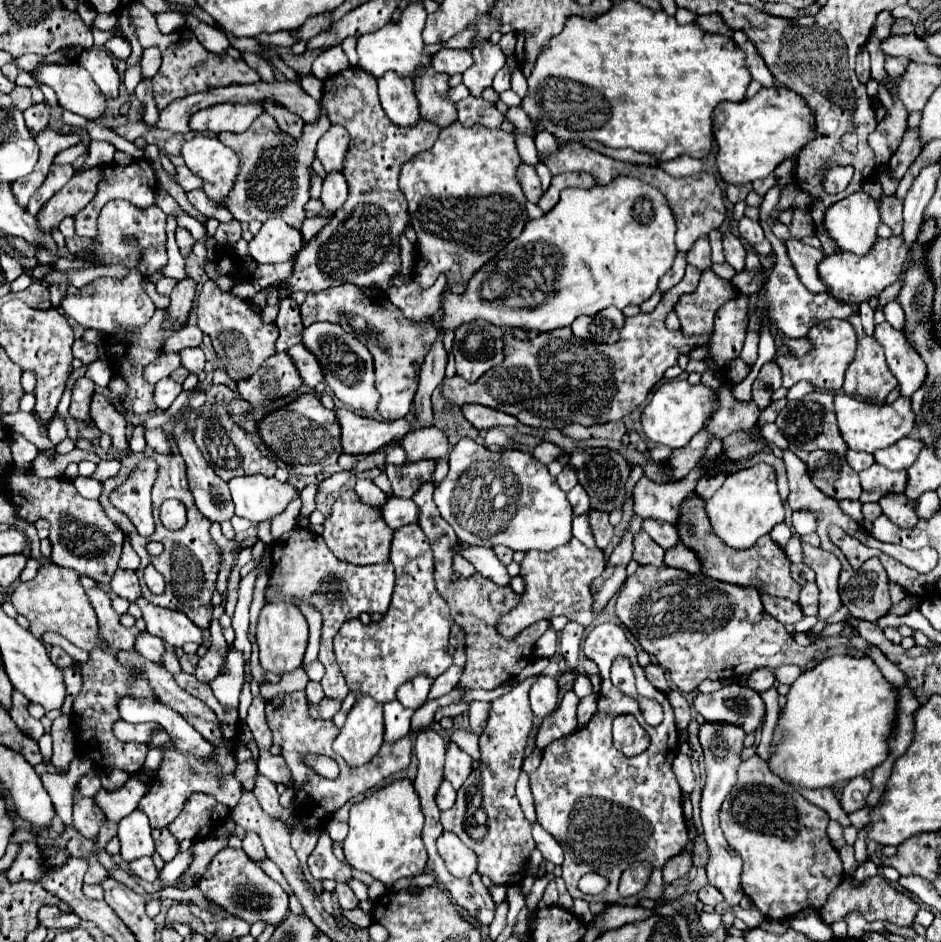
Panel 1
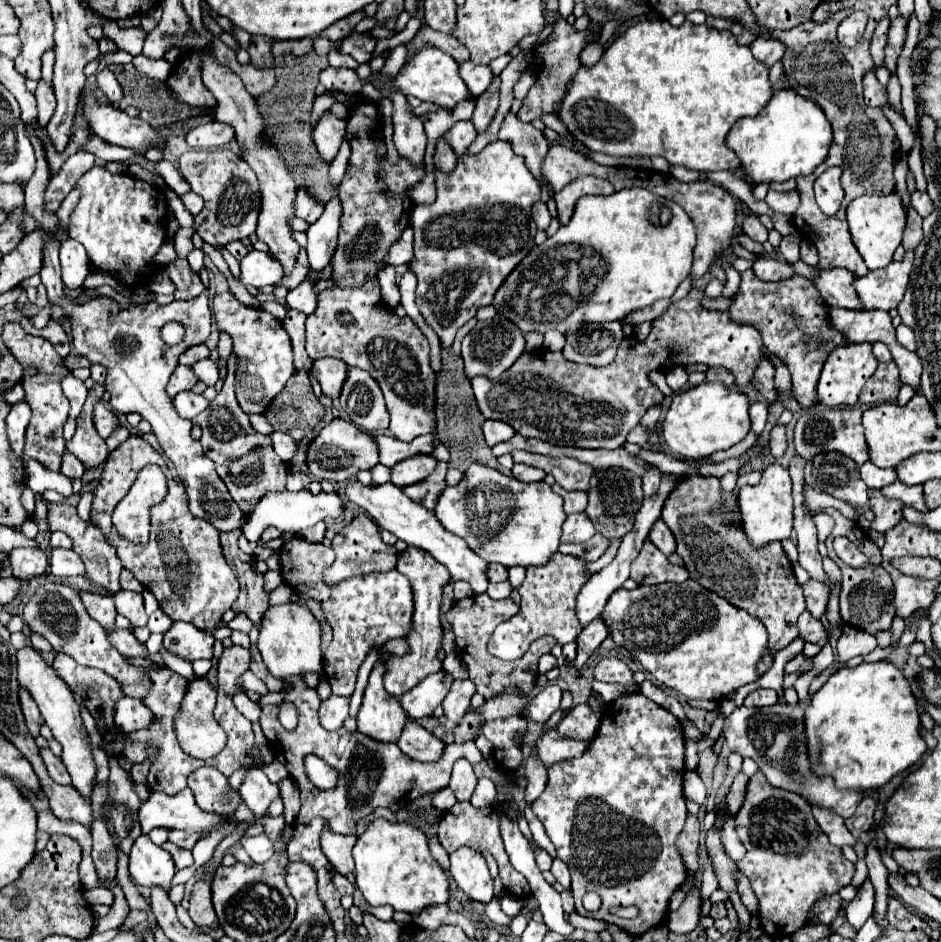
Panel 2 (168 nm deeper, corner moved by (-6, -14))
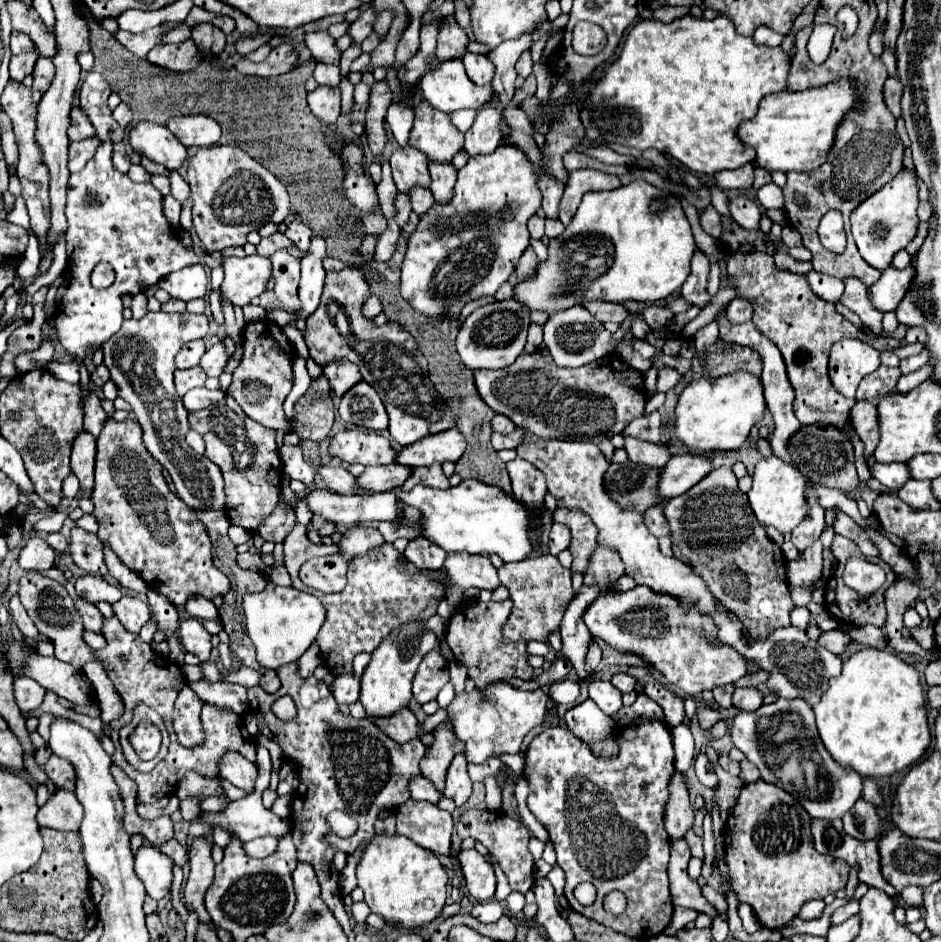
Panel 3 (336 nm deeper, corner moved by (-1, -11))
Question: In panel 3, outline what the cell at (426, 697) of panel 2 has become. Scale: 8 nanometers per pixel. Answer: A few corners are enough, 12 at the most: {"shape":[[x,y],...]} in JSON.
{"shape":[[428,652],[412,680],[412,696],[436,700],[450,680],[448,662]]}

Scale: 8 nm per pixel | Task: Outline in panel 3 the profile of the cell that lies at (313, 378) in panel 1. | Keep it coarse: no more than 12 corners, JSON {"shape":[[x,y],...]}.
{"shape":[[348,360],[324,368],[336,396],[344,396],[358,380],[358,366]]}

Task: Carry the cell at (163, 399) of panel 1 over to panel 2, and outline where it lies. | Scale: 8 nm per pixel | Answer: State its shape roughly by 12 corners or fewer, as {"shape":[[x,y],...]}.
{"shape":[[183,391],[173,397],[173,409],[183,419],[199,415],[209,401]]}

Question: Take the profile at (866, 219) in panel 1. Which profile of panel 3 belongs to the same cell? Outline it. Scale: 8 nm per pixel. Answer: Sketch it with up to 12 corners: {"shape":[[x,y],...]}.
{"shape":[[902,168],[850,216],[860,256],[886,270],[918,230],[918,176]]}

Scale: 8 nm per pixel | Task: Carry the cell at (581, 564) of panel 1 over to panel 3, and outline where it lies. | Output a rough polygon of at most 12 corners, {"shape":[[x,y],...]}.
{"shape":[[552,554],[502,564],[512,612],[504,638],[540,640],[560,626],[570,570]]}

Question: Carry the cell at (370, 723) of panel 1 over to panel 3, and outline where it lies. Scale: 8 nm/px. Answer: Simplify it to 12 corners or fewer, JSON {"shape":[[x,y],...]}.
{"shape":[[424,622],[406,624],[372,652],[360,702],[390,716],[412,698],[422,658],[438,646]]}

